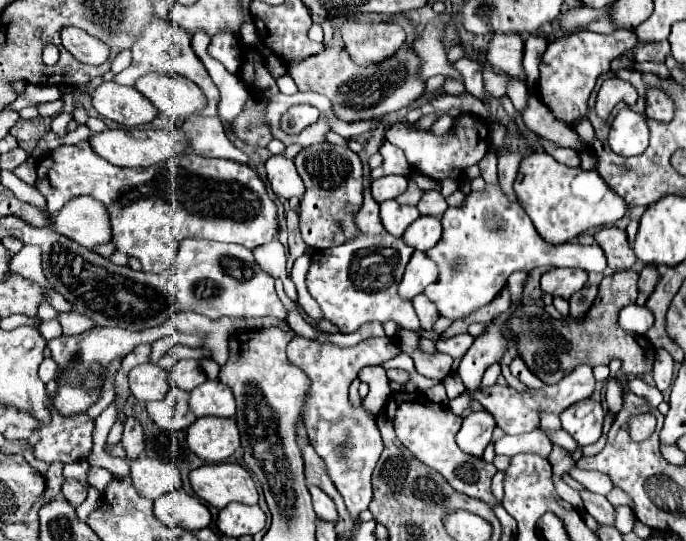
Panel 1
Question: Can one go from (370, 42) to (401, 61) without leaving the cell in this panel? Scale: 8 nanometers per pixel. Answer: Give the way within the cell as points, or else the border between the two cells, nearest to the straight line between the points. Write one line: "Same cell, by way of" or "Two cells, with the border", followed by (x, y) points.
Two cells, with the border (344, 46), (350, 58), (358, 66), (366, 66), (388, 59), (406, 44)

